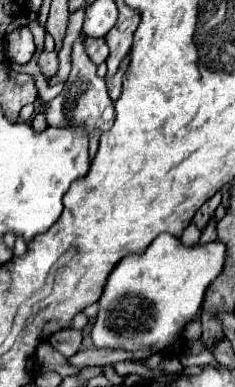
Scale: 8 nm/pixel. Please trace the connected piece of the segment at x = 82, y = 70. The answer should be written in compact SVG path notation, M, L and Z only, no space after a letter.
M79 37L75 41L71 59L73 59L73 67L71 67L71 75L67 79L65 89L53 101L47 103L47 123L63 125L63 117L69 117L73 123L85 123L87 131L89 131L89 149L91 149L89 153L95 155L101 133L105 133L105 131L109 131L113 127L115 107L113 107L113 101L111 101L109 93L107 93L105 81L95 75L97 65L93 65L93 61L89 61L89 57L87 57L87 53L83 49L83 37Z

